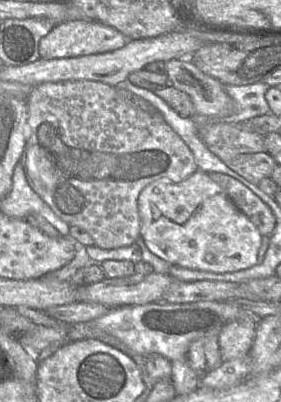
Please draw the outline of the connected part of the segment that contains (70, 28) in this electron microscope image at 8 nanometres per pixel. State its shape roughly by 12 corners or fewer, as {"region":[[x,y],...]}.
{"region":[[99,21],[59,23],[39,41],[41,58],[122,48],[128,39]]}

